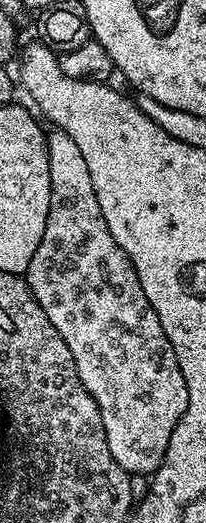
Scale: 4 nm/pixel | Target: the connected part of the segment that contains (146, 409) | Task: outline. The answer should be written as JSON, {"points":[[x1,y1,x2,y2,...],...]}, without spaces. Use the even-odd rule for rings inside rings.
{"points":[[51,129,46,132,46,136,51,186,49,221,45,221,45,234,41,236,41,245,37,245,37,253,33,253,33,261,29,261,29,269,25,276,27,287,41,305,41,309,45,309,45,317,49,317,57,333,61,333,65,345,69,345,69,353,73,353,79,379,93,397,93,401,97,401,97,409,101,409,101,421,105,425,105,437,109,441,109,453,113,453,113,461,117,461,117,465,121,465,121,469,125,469,132,477,150,477,161,465,165,457,165,449,169,449,169,437,173,437,173,429,177,429,177,421,189,405,189,389,185,389,185,377,181,377,181,369,173,353,173,345,169,345,169,337,165,337,165,329,161,329,161,321,157,321,157,313,153,313,153,305,149,305,145,297,145,289,141,289,141,281,137,281,137,273,129,257,121,249,121,245,113,241,113,233,109,233,109,225,105,225,105,217,101,217,101,205,97,205,97,193,93,190,93,176,89,173,89,165,85,165,85,157,81,149,77,149,73,137,69,137,69,133,64,131]]}

